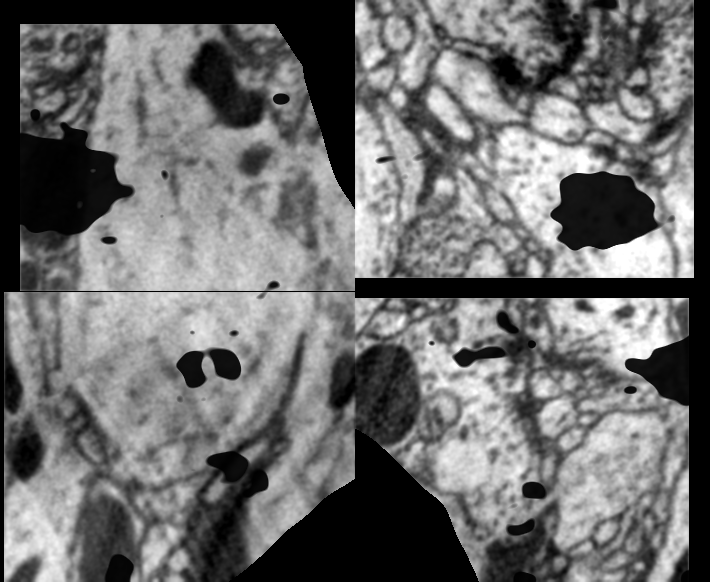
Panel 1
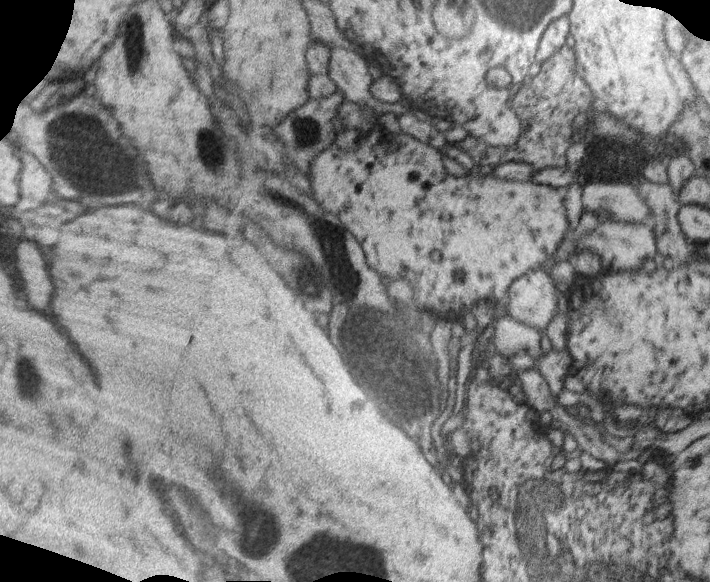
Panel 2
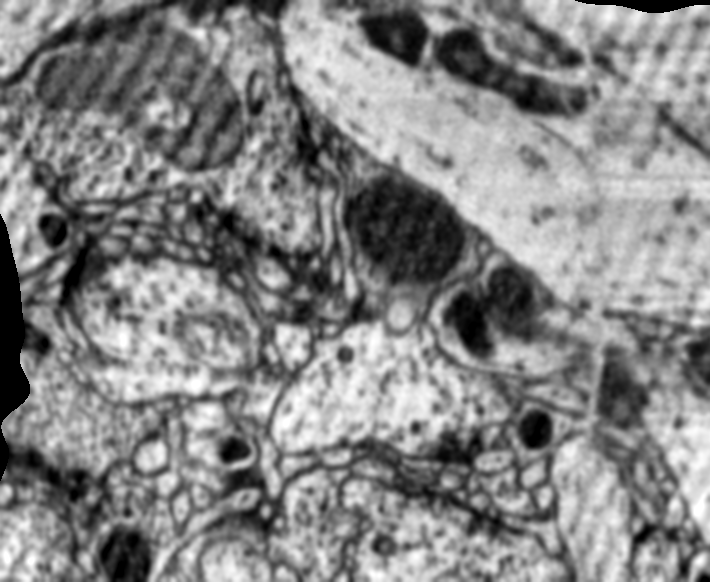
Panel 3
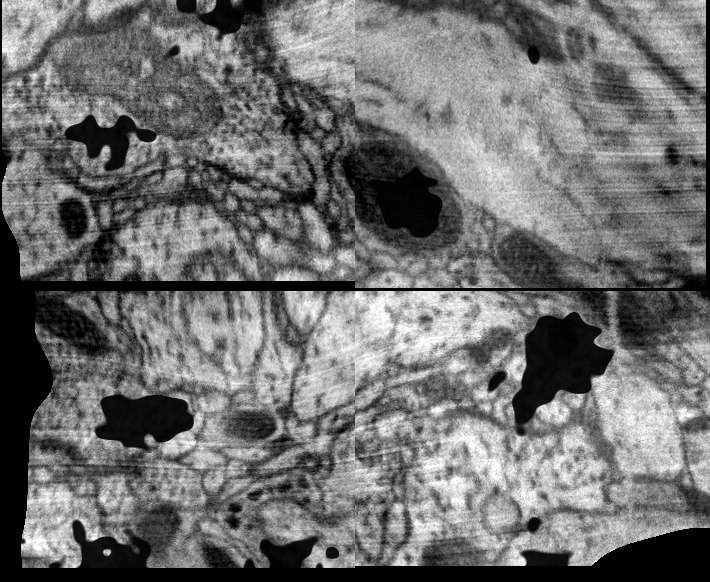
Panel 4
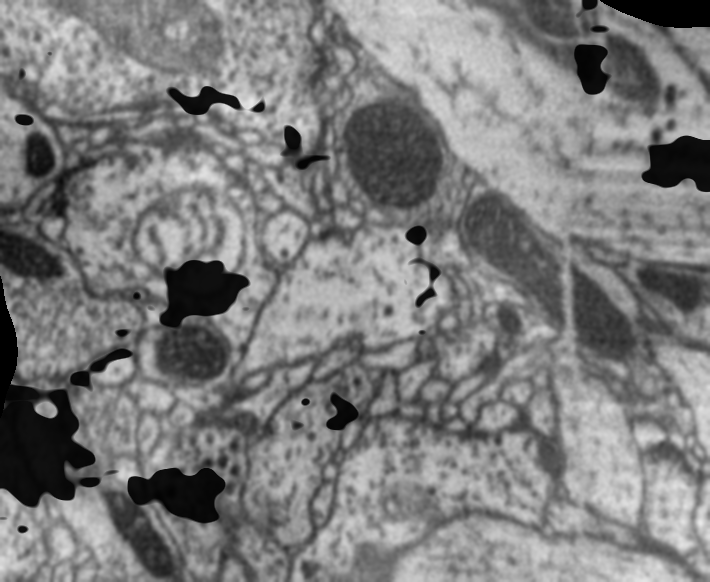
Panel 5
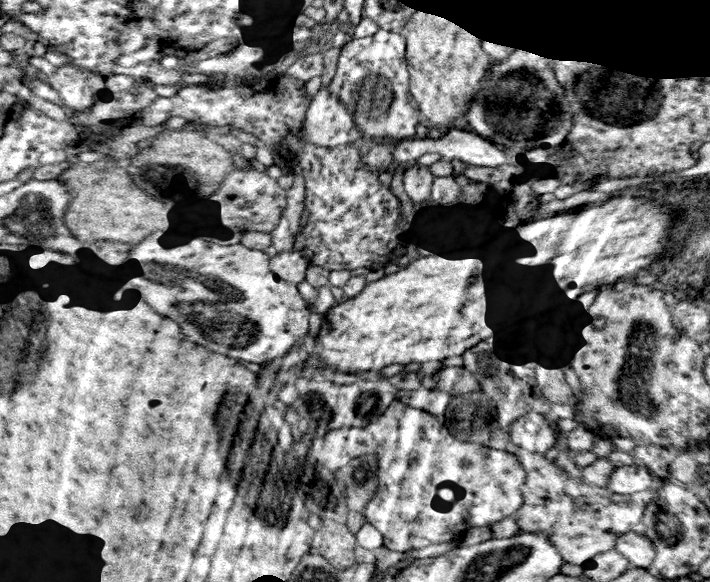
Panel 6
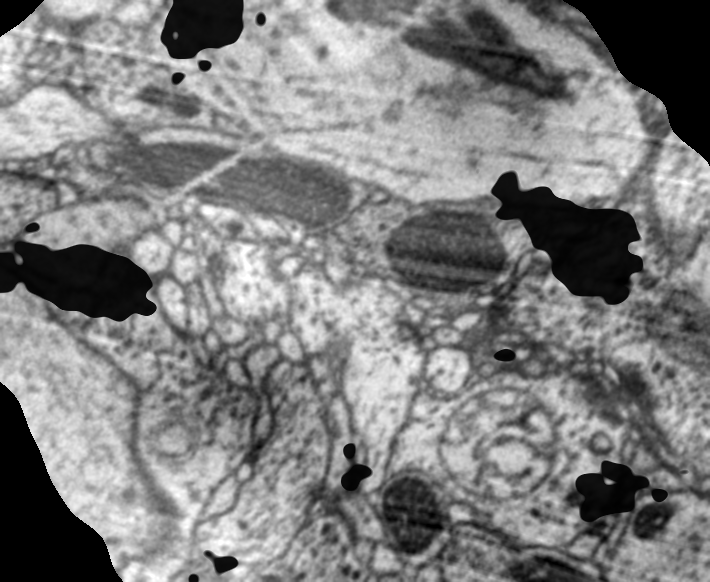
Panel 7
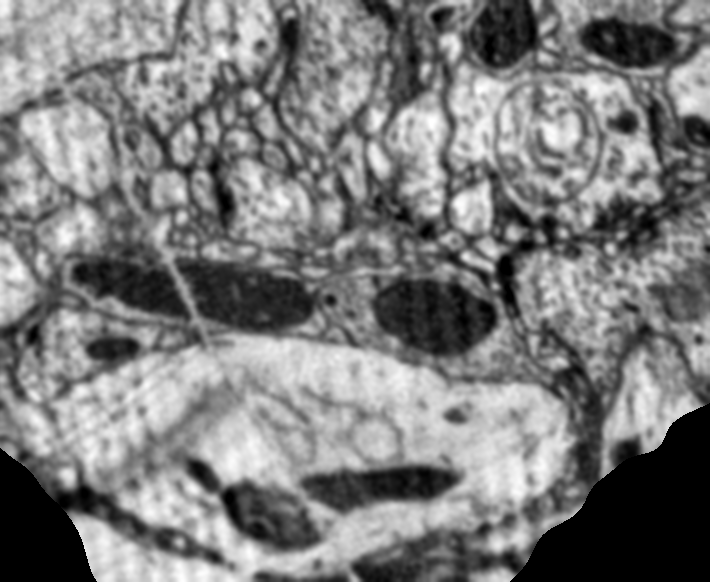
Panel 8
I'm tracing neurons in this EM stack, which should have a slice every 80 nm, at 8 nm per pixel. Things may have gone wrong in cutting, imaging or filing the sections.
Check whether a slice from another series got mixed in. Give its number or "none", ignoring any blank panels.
6

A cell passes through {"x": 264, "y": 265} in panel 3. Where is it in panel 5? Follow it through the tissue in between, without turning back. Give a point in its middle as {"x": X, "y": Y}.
{"x": 286, "y": 182}

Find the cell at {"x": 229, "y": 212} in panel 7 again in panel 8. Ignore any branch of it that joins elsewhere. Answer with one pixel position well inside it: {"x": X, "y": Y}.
{"x": 220, "y": 249}

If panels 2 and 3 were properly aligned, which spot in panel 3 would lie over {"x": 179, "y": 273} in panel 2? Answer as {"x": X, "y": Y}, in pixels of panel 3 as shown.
{"x": 632, "y": 261}

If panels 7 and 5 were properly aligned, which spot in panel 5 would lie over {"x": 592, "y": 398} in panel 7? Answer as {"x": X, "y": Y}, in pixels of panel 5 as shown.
{"x": 173, "y": 138}

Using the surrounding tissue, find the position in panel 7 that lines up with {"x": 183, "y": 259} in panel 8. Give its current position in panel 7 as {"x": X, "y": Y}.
{"x": 198, "y": 196}

